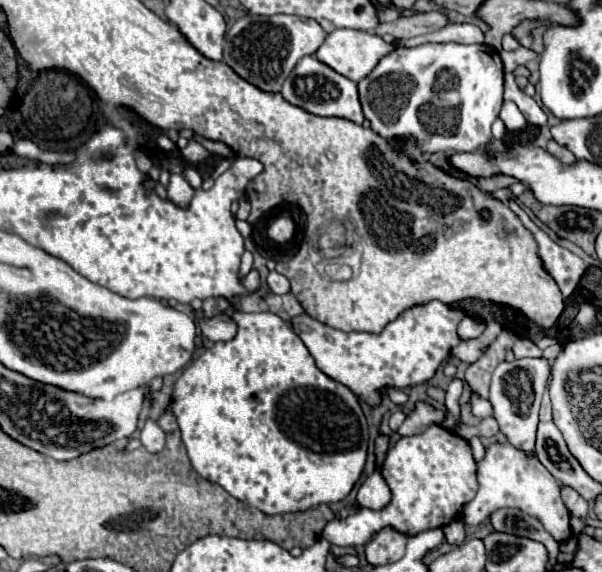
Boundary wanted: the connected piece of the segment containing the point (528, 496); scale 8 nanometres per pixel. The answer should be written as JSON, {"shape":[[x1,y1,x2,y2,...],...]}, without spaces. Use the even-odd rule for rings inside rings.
{"shape":[[491,444,485,458,477,464,477,482,479,490,475,498,459,512,459,520,463,524,477,526,499,508,519,508,525,514,535,516,557,542,567,542,573,536,569,512,559,496,561,484,545,470,543,464,537,462,537,458,527,458,525,452,509,444]]}

